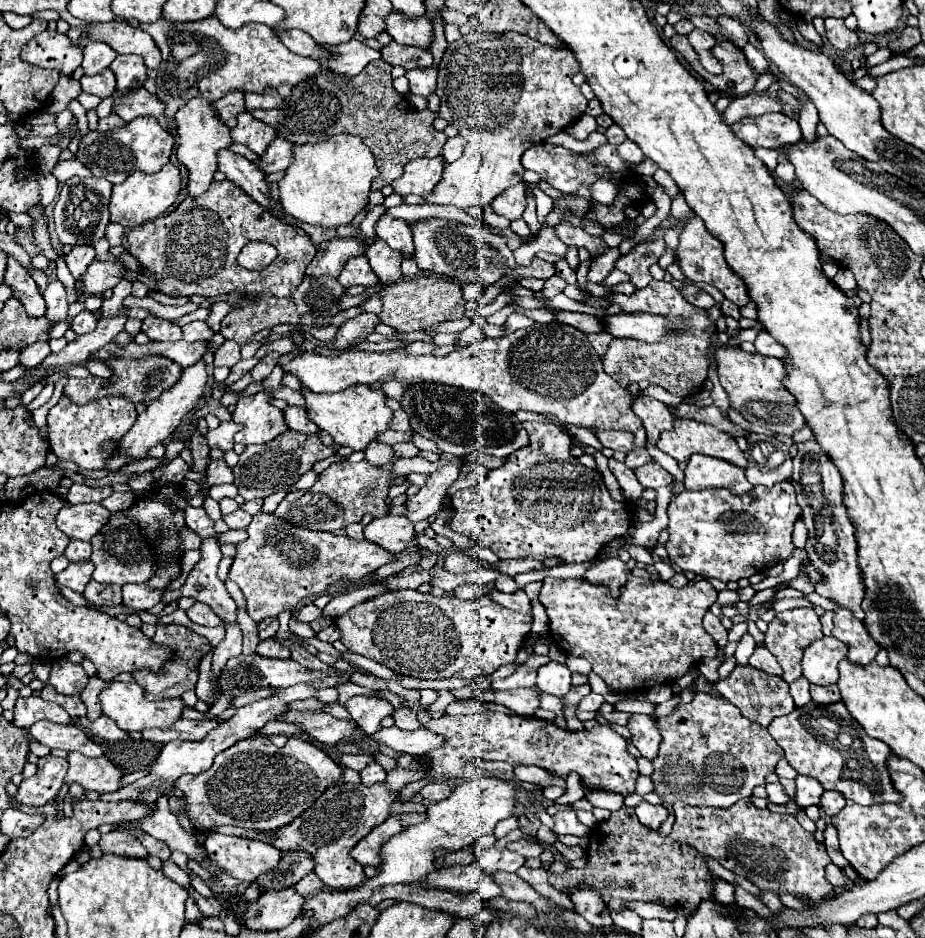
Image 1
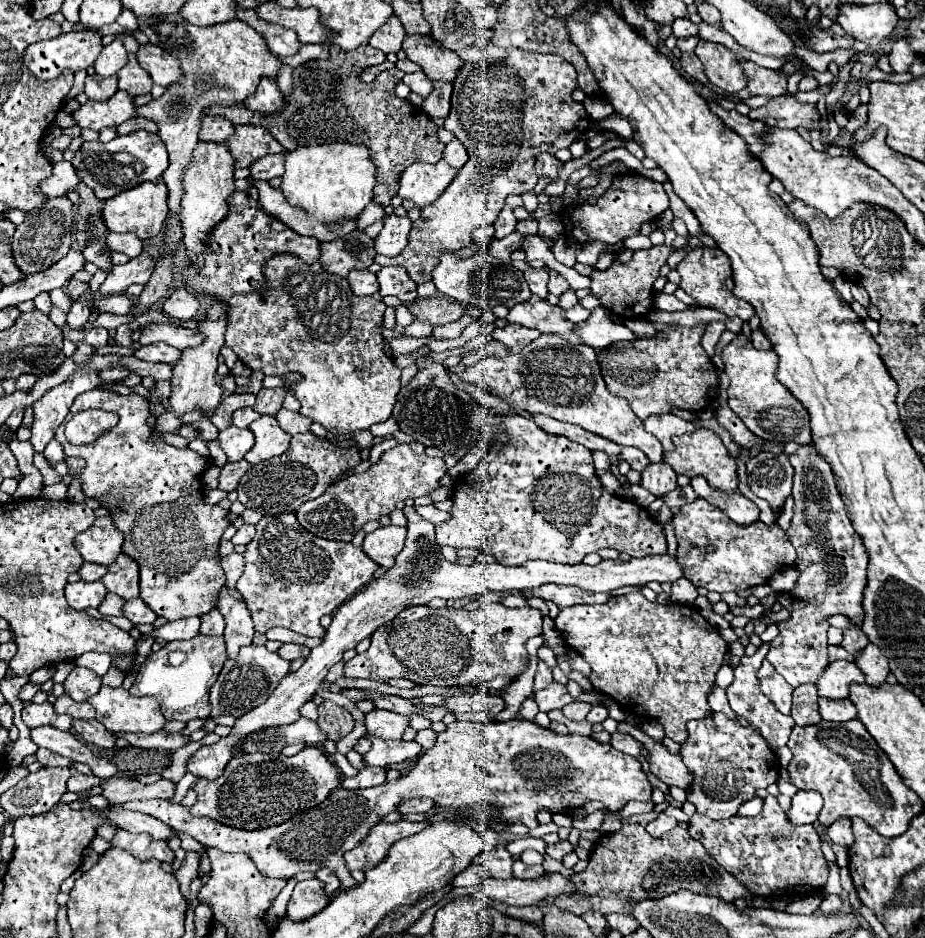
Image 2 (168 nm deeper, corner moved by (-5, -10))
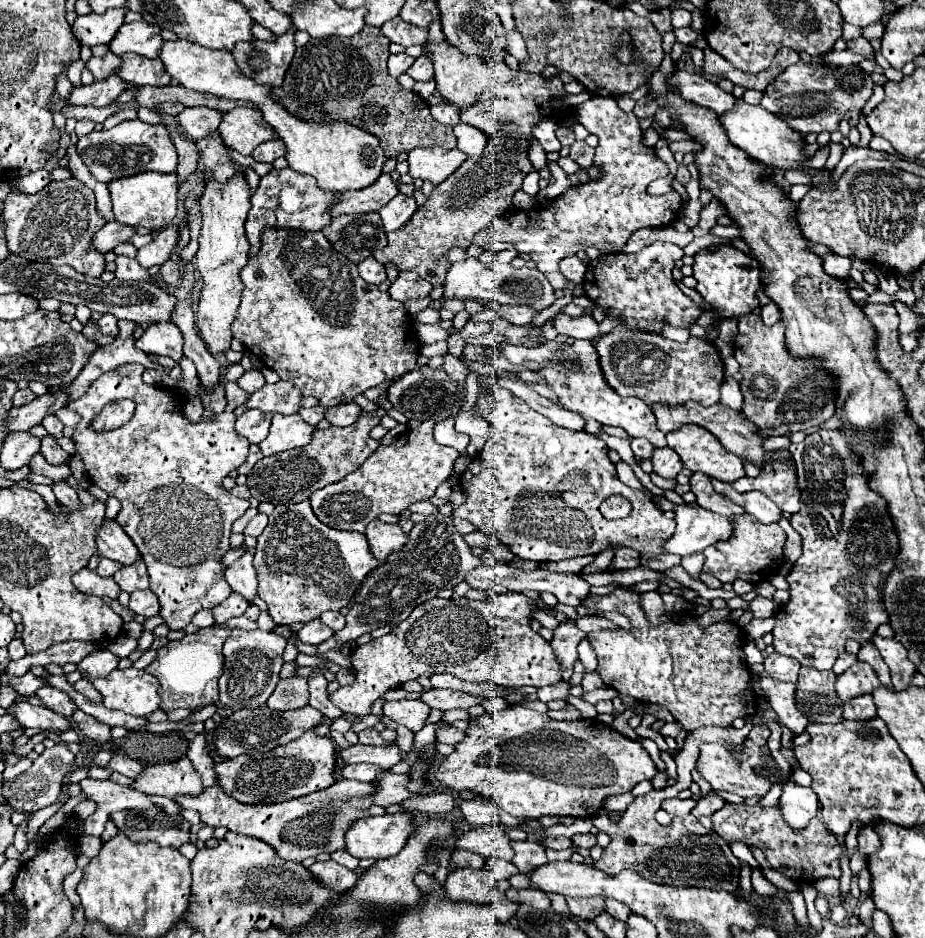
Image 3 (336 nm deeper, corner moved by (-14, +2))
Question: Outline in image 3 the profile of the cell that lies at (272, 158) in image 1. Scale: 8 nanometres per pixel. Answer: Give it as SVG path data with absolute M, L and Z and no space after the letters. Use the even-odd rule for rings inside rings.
M272 140L266 144L260 144L258 148L254 148L254 160L256 162L274 162L276 158L286 154L286 146L282 140Z

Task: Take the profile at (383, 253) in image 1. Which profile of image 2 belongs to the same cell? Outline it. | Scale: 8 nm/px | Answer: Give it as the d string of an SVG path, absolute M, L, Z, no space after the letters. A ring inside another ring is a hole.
M387 266L377 272L377 280L381 284L381 296L397 296L401 302L415 302L417 300L417 284L407 276L405 268Z

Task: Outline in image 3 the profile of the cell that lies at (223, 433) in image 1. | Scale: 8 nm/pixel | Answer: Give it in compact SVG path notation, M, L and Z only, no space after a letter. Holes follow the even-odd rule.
M246 410L242 416L236 418L236 432L244 436L250 444L260 444L268 436L272 414L258 412L258 410Z

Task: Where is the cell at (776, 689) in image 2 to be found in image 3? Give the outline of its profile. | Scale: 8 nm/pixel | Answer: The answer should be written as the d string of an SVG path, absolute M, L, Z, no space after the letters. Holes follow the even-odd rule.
M766 676L762 678L762 688L768 694L768 702L772 710L776 710L778 720L784 726L788 726L792 732L802 734L808 724L808 718L796 706L796 684Z

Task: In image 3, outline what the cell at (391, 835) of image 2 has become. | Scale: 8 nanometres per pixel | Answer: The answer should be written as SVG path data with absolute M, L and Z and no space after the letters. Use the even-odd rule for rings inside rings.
M408 812L368 816L346 832L346 850L356 858L390 858L398 854L414 830Z

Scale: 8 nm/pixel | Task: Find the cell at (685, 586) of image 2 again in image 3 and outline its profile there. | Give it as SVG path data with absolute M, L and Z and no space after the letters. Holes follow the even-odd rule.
M692 554L692 556L686 556L682 558L682 568L692 576L692 578L700 578L700 572L702 572L702 562L704 562L704 556L702 554Z

